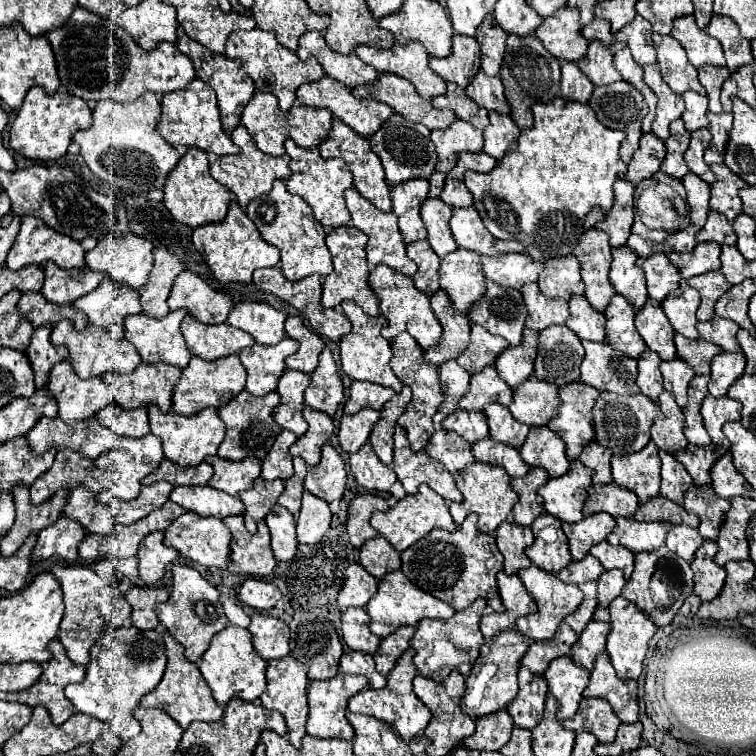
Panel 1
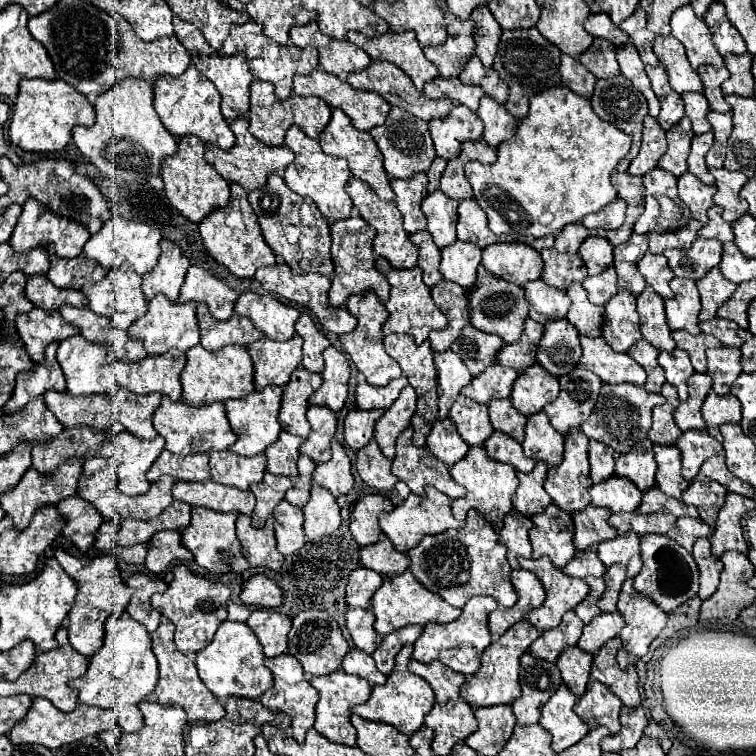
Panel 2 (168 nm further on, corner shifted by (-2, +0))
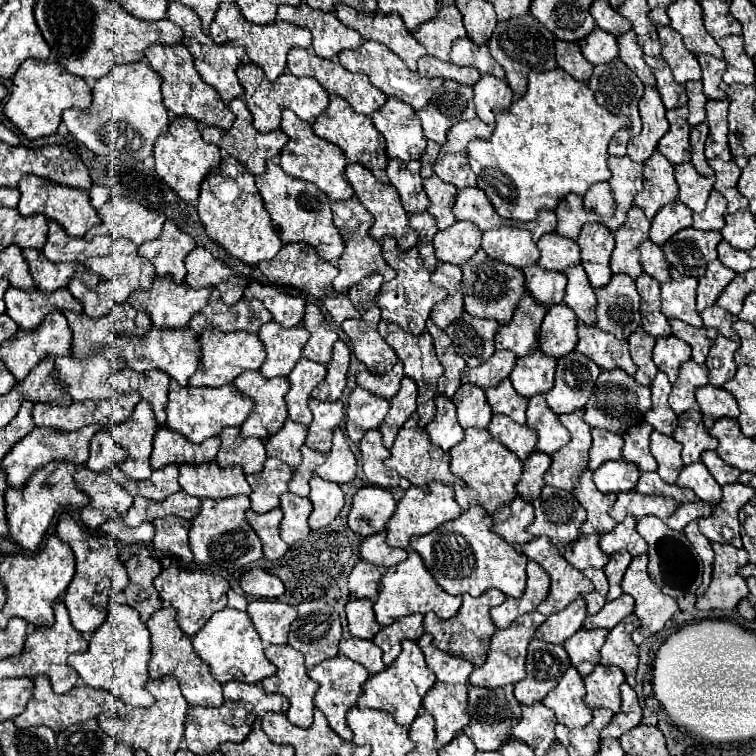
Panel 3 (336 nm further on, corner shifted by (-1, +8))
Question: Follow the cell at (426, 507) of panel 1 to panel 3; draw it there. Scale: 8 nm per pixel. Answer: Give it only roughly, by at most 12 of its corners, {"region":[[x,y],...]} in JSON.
{"region":[[410,487],[386,523],[388,545],[406,549],[462,513],[452,487]]}

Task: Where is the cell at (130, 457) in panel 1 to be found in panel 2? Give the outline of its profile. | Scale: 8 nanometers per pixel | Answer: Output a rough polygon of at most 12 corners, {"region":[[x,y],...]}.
{"region":[[121,431],[107,443],[125,493],[149,491],[145,473],[165,439],[131,439]]}

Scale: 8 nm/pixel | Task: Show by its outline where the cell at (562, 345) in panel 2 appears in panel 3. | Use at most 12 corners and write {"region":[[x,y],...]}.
{"region":[[566,303],[552,305],[540,349],[554,359],[576,347],[578,319]]}

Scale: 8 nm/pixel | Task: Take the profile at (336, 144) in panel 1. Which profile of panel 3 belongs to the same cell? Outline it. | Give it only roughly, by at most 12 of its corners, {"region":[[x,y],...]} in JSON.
{"region":[[330,95],[314,133],[350,163],[386,177],[384,139],[370,117]]}

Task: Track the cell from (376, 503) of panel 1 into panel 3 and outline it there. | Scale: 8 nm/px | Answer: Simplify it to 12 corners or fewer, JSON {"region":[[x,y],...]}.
{"region":[[362,487],[348,525],[362,537],[384,531],[396,501],[388,489]]}

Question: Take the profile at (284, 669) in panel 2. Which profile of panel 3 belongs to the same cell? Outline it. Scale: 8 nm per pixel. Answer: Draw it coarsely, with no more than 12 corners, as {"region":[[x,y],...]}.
{"region":[[270,645],[278,667],[262,679],[268,693],[288,697],[288,719],[308,729],[318,683],[308,677],[304,655]]}

